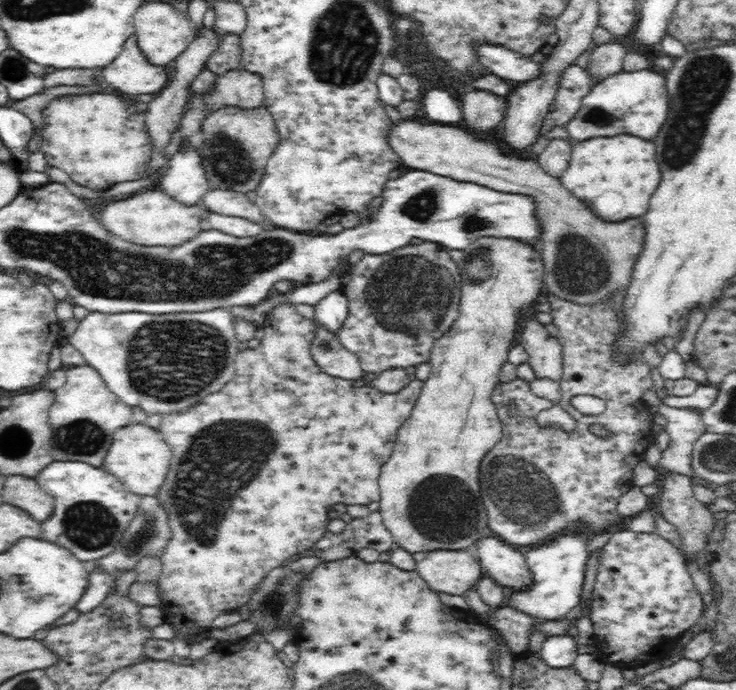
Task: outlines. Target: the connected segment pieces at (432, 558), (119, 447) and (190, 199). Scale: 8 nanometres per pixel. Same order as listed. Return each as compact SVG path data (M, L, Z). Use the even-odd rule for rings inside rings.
M432 550L416 563L415 570L432 591L465 595L484 577L472 550Z
M146 423L132 424L115 433L102 468L118 478L135 496L155 497L166 480L172 455L158 429L152 430Z
M186 136L182 142L188 143L183 149L176 149L169 158L162 176L156 182L158 188L168 196L186 205L200 204L204 194L212 186L203 168L203 157L199 149Z

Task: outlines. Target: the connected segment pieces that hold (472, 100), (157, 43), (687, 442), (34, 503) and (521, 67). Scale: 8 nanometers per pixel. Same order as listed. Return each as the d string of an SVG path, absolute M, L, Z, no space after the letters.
M466 90L466 96L462 97L462 124L474 126L472 132L478 134L494 134L496 128L484 128L484 126L498 126L506 117L506 98L498 96L488 90Z
M144 2L134 14L134 26L141 52L150 64L160 67L178 60L196 36L194 23L189 16L180 13L169 2Z
M649 389L642 394L641 399L648 407L656 406L657 412L668 419L666 431L670 435L669 445L654 468L666 468L672 473L684 474L688 477L696 475L692 469L693 446L705 433L699 411L673 408L662 403L656 389Z
M8 476L4 482L4 500L26 510L38 522L44 522L52 514L53 498L44 492L36 480L24 476Z
M488 46L488 50L478 50L478 53L480 63L482 63L492 75L508 80L513 84L524 84L524 82L528 82L528 80L534 80L534 78L540 76L540 72L542 72L538 63L520 53L512 50L504 50L502 46Z

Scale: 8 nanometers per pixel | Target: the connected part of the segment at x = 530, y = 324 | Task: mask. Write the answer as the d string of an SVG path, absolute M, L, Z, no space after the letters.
M524 316L520 322L520 345L528 355L528 364L536 378L548 378L560 382L563 371L563 350L536 316Z

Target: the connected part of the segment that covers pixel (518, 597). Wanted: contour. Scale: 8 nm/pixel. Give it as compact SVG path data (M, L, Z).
M563 533L544 546L523 552L529 568L528 590L512 592L506 596L510 608L540 620L561 620L582 600L585 566L590 556L586 551L588 538L582 533Z

